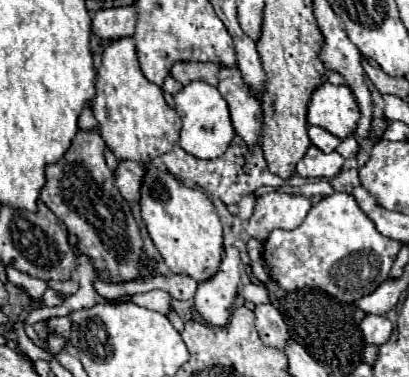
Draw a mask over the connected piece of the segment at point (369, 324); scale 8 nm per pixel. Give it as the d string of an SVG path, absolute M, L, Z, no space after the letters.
M366 315L360 323L362 335L370 345L384 345L392 335L392 323L384 315Z

